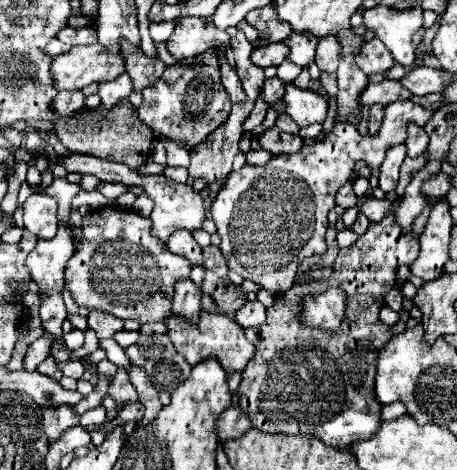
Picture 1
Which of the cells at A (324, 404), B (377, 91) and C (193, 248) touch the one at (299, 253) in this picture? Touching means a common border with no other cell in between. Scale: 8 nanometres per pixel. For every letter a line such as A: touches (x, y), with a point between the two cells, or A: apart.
A: touches (283, 291)
B: touches (395, 101)
C: apart

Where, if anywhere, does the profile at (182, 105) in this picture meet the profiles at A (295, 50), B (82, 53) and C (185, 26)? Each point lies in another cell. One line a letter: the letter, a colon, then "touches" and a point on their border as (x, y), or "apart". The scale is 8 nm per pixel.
A: apart
B: apart
C: touches (205, 52)

